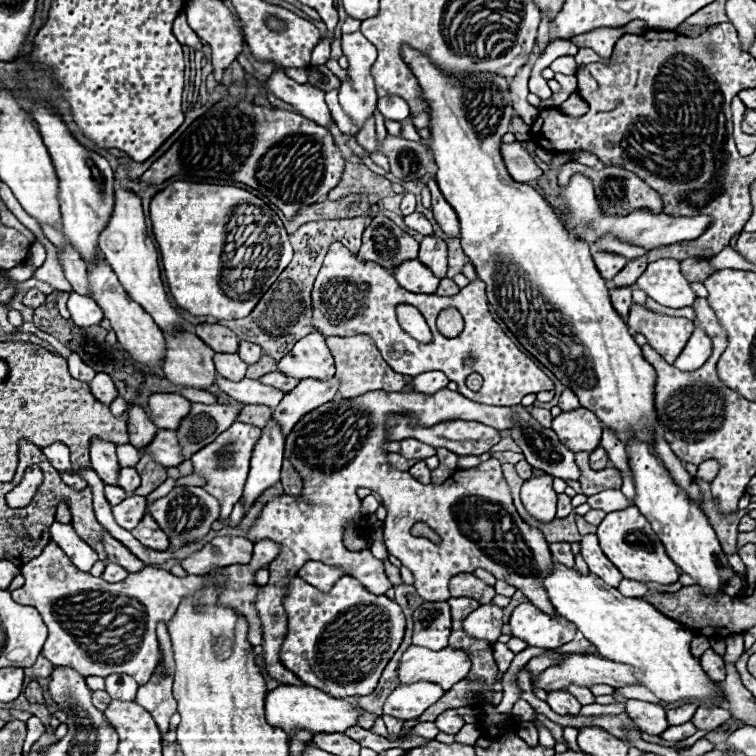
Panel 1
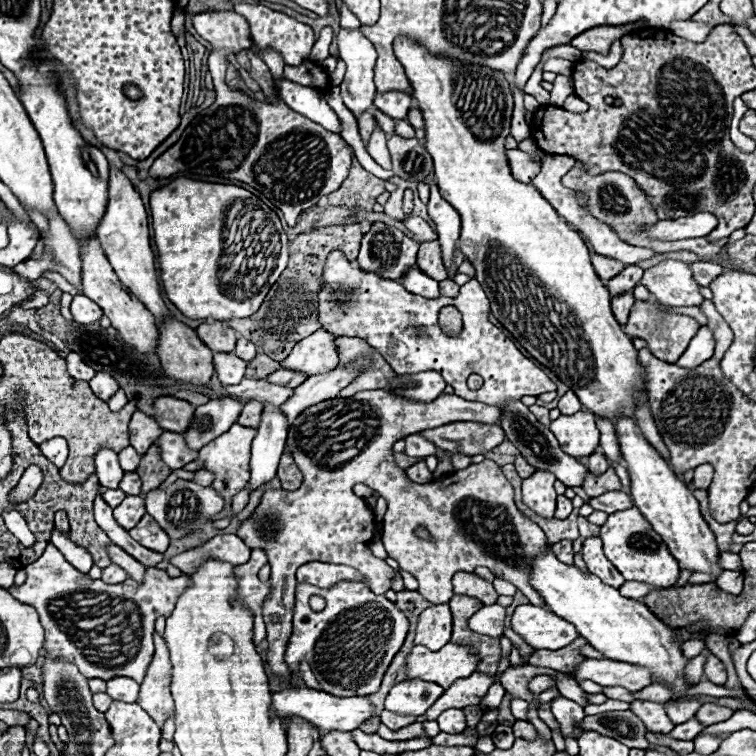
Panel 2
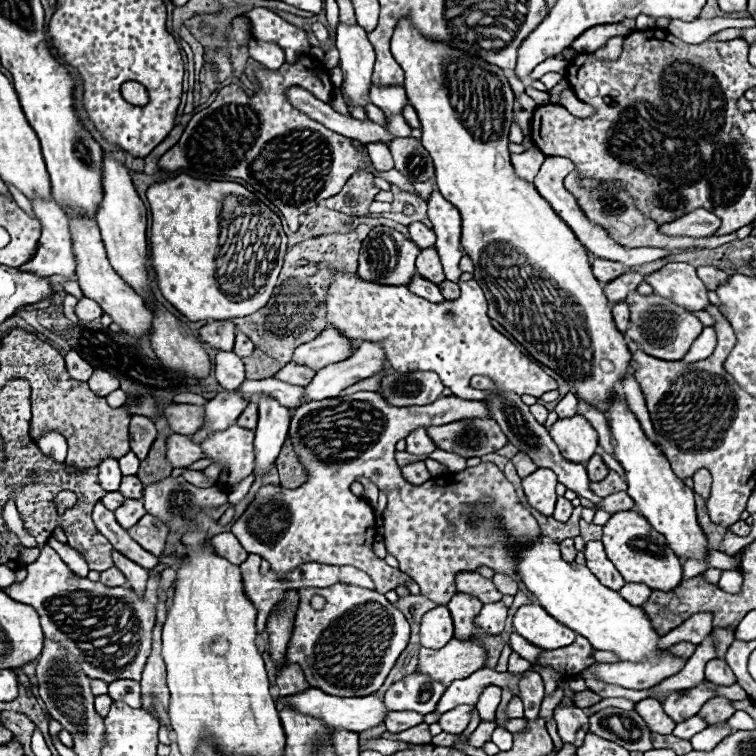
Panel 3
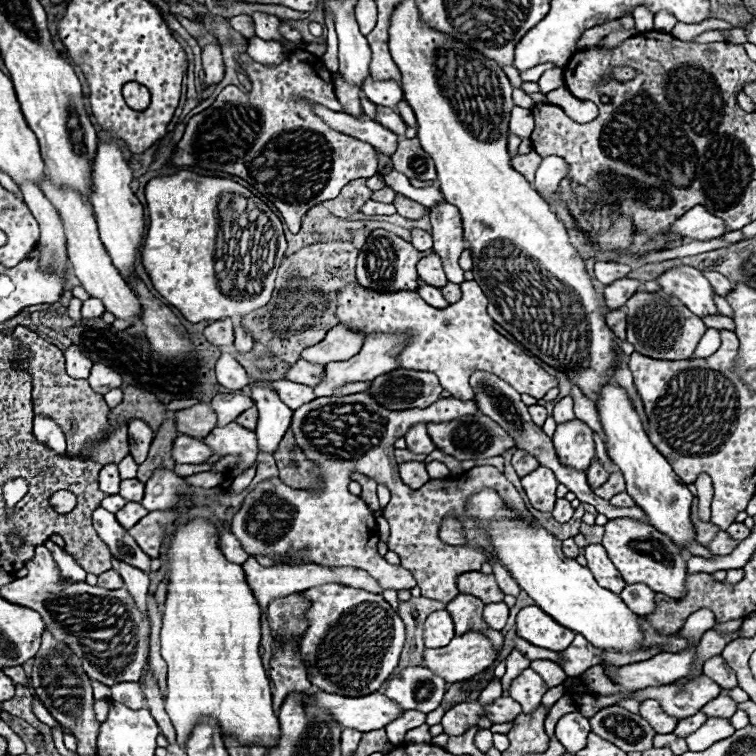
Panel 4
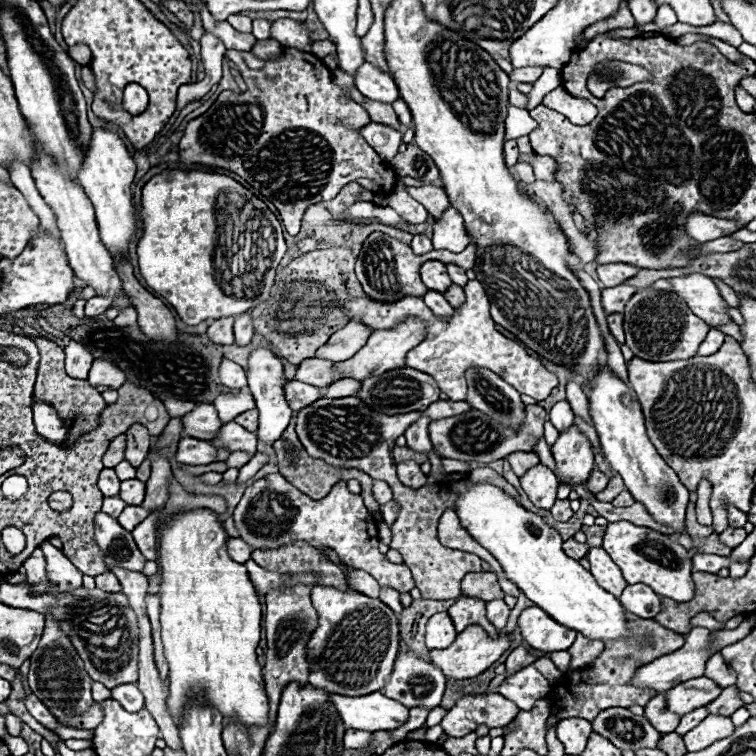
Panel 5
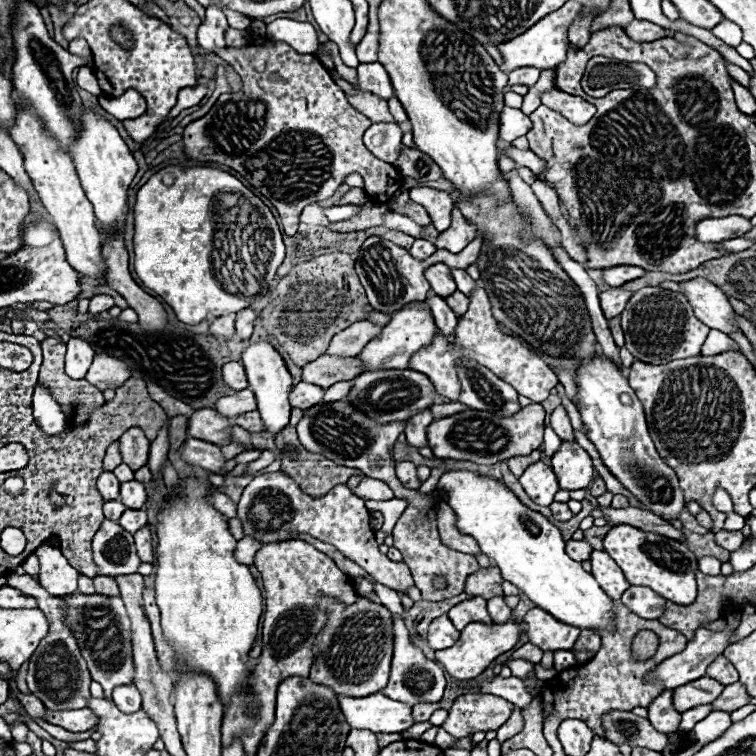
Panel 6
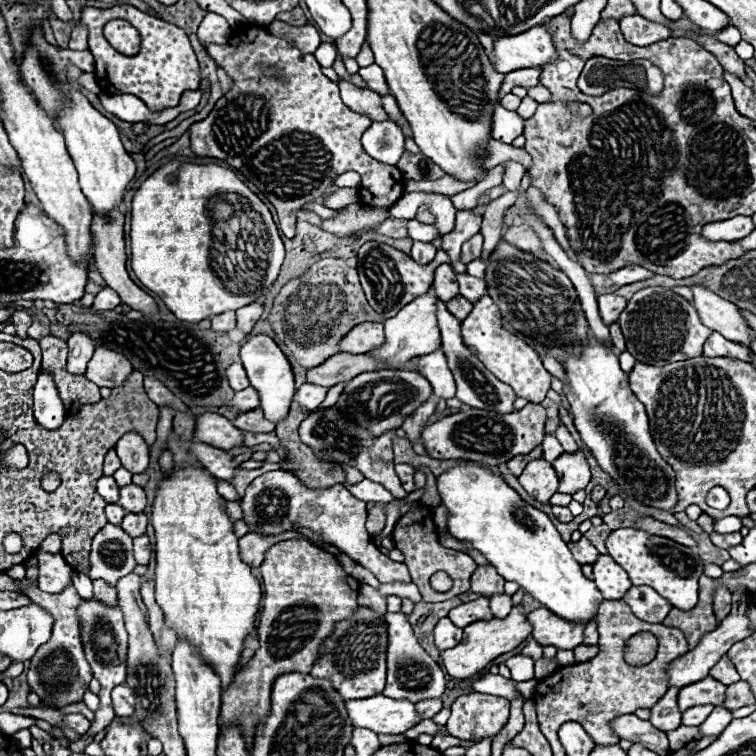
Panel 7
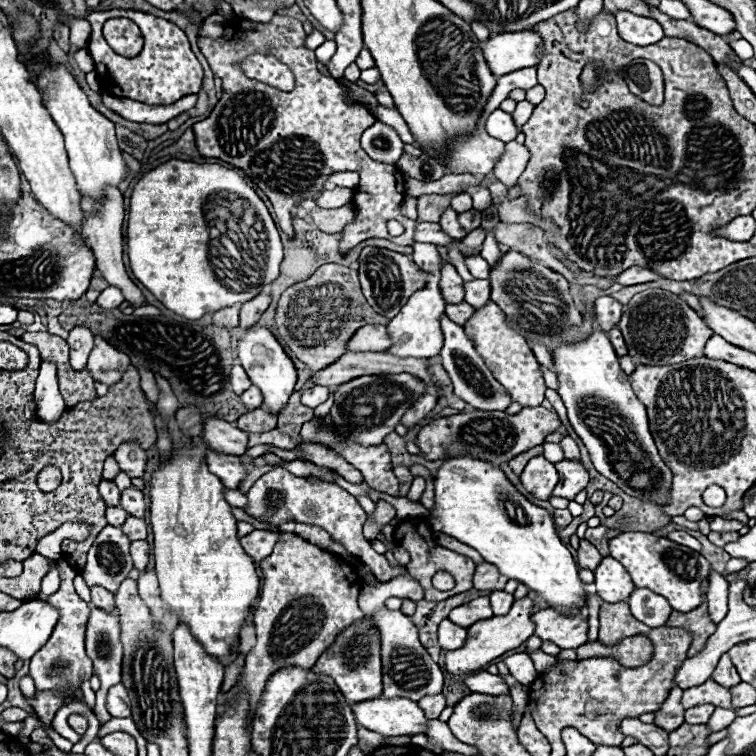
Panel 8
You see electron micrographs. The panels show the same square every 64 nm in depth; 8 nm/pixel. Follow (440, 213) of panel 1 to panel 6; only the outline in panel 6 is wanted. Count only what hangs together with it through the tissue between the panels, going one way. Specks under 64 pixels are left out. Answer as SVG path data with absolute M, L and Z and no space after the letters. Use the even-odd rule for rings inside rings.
M454 208L452 210L452 224L448 226L448 230L438 232L436 248L442 246L442 248L458 254L460 248L468 246L474 238L476 238L476 228L472 224L468 224L468 220L460 214L458 208ZM452 268L450 272L452 272L452 278L456 280L458 290L460 290L460 292L464 292L464 294L468 296L468 294L472 292L472 288L474 288L472 284L474 284L476 280L472 280L472 278L470 278L470 276L468 276L464 270L460 270L460 268Z

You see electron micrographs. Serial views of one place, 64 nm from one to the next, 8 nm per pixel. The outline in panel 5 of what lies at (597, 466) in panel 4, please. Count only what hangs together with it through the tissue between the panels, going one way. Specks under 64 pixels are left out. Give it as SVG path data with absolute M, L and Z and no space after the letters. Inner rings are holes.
M594 468L594 472L592 472L590 478L586 480L586 488L588 488L592 494L604 490L606 484L608 484L608 478L606 478L606 474L602 474L598 468Z

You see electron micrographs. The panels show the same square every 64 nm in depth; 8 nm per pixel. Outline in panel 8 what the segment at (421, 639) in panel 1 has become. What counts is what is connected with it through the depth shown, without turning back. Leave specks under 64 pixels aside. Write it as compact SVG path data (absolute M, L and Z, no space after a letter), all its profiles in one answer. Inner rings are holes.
M448 618L440 622L438 626L438 644L444 648L444 650L456 650L464 644L464 638L466 638L466 630L452 624Z

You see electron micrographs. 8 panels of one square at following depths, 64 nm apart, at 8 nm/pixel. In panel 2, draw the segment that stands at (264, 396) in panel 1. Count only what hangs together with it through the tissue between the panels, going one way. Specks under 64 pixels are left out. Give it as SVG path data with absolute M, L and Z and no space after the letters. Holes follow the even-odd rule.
M244 378L240 384L234 386L224 386L224 390L228 392L228 396L238 398L242 402L248 400L260 400L264 404L272 404L272 406L280 406L288 400L288 396L292 396L292 388L284 388L278 384L270 384L266 380L250 380Z

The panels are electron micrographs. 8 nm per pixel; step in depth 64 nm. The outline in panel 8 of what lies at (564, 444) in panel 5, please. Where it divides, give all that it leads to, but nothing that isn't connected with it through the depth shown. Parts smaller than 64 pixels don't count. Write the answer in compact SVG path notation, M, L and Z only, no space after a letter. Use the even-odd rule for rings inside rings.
M562 460L556 464L556 470L560 474L560 482L554 488L552 496L562 496L568 500L574 500L574 496L586 488L588 484L588 472L580 460Z

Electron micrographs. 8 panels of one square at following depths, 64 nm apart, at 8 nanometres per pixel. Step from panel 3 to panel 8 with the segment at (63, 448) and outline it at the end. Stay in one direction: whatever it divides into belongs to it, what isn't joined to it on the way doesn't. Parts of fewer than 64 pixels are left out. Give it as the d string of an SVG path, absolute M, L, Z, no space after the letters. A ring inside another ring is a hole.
M42 360L40 374L36 380L36 390L34 390L34 402L36 402L36 416L46 424L54 424L56 420L60 420L62 412L66 410L64 400L58 392L54 362Z

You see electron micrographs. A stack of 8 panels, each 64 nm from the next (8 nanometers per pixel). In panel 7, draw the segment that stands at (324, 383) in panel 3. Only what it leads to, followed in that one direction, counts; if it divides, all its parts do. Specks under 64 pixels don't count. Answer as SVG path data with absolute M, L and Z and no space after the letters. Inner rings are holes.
M430 288L424 296L412 300L410 304L406 304L394 318L384 320L384 334L386 340L380 348L370 350L370 356L376 356L378 360L384 360L384 364L388 364L390 368L400 368L400 364L406 364L408 360L422 356L422 354L430 354L440 346L440 330L436 324L436 292L434 288Z

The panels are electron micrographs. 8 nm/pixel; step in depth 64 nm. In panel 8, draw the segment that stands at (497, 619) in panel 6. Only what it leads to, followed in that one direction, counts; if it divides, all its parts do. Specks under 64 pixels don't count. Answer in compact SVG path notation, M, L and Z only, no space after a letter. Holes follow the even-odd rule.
M492 592L490 594L490 606L492 606L492 610L494 610L496 616L508 614L512 602L514 602L512 594L506 594L506 592Z

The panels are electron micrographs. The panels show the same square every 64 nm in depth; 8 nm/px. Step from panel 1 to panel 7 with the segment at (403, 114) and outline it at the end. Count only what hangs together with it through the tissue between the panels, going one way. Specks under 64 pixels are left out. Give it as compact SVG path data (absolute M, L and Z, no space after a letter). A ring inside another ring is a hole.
M370 64L370 66L366 66L366 68L360 68L358 74L364 78L364 82L366 82L366 86L368 86L370 90L378 92L380 96L390 94L390 92L388 92L388 84L386 84L386 80L384 80L384 72L378 68L378 64Z

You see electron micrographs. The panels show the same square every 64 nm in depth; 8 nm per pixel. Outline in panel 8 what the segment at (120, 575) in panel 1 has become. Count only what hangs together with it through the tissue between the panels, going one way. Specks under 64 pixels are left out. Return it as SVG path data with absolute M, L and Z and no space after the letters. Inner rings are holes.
M92 586L92 600L90 600L90 604L96 606L96 608L102 608L106 612L112 612L114 610L114 594L108 592L106 588Z

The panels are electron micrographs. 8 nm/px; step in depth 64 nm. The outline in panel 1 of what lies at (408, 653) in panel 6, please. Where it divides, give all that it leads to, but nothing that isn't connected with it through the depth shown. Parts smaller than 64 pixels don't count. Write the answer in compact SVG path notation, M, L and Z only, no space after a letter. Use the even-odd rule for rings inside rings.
M400 684L386 700L384 714L396 716L398 720L412 720L440 700L440 696L444 696L444 690L438 684Z

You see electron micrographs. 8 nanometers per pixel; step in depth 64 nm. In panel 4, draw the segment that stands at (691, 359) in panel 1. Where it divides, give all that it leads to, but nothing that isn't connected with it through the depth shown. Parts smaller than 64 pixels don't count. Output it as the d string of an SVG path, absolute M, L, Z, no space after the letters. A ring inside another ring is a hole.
M708 328L704 332L704 336L700 338L700 342L698 342L698 346L696 346L694 354L692 354L692 360L694 358L708 358L708 356L712 356L712 352L716 352L718 346L720 346L718 330L716 328Z

